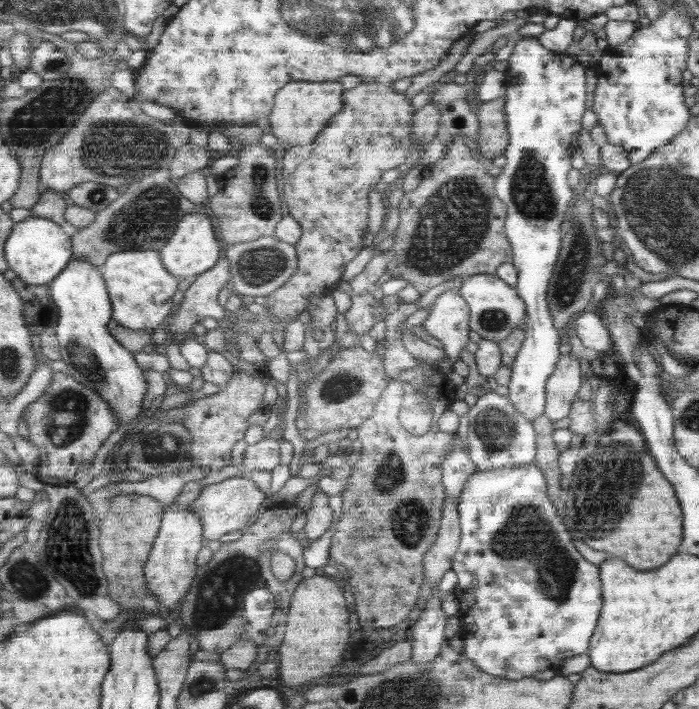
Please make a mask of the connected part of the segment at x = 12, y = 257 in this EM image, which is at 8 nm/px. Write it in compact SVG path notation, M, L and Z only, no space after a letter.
M30 216L18 223L6 247L6 256L13 271L27 284L49 284L72 262L73 243L56 221L44 216Z

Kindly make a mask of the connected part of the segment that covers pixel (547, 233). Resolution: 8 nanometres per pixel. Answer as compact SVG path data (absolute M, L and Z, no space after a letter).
M536 38L522 39L516 44L505 74L505 112L508 114L509 147L504 152L506 164L497 178L497 195L508 206L508 218L505 220L505 232L513 247L512 264L518 271L516 285L513 286L525 301L528 314L525 319L525 339L511 366L511 379L508 384L508 398L516 410L530 422L544 414L547 402L547 380L555 371L561 353L558 347L564 335L558 332L553 314L549 309L546 290L555 272L555 264L561 252L562 234L560 224L566 218L566 210L572 200L572 190L568 176L572 168L572 152L579 148L578 132L582 130L581 118L586 106L586 78L584 68L578 64L574 55L566 52L550 51Z

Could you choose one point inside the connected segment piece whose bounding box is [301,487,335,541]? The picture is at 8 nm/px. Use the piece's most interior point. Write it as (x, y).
(319, 517)

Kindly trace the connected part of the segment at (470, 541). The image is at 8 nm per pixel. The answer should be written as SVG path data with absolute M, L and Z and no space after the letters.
M524 464L519 467L502 467L486 471L474 471L469 477L468 482L460 494L458 502L458 514L461 528L461 539L459 548L452 561L452 570L458 577L458 585L453 591L456 600L460 603L460 609L456 616L462 621L462 628L459 635L464 642L463 653L478 668L508 680L520 680L534 676L537 672L548 669L558 669L566 658L572 658L576 654L588 652L588 638L594 634L596 620L601 617L602 590L600 590L600 568L597 564L586 561L578 552L572 536L570 536L569 527L564 526L562 518L556 514L556 506L550 500L549 488L546 484L544 470L538 468L538 465Z

